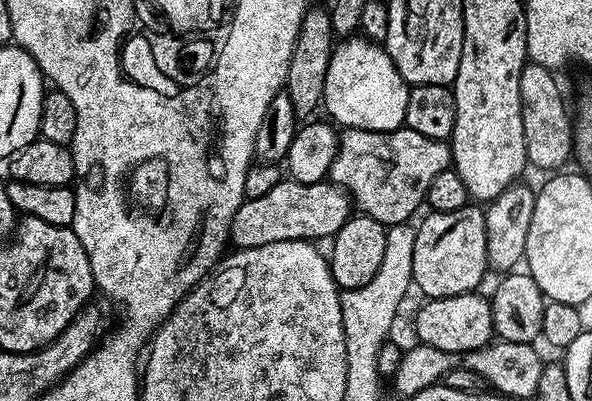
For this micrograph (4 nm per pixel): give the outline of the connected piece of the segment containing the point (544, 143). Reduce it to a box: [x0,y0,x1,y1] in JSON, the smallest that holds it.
[520,63,574,170]

